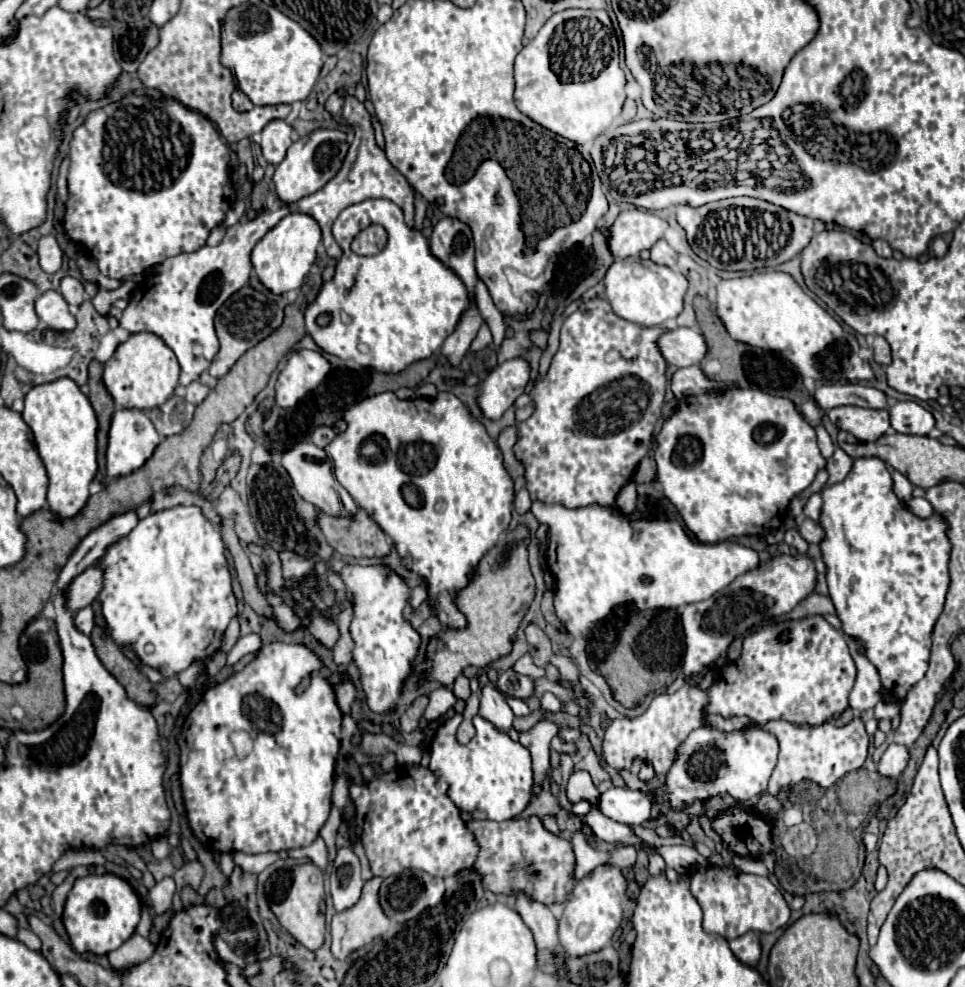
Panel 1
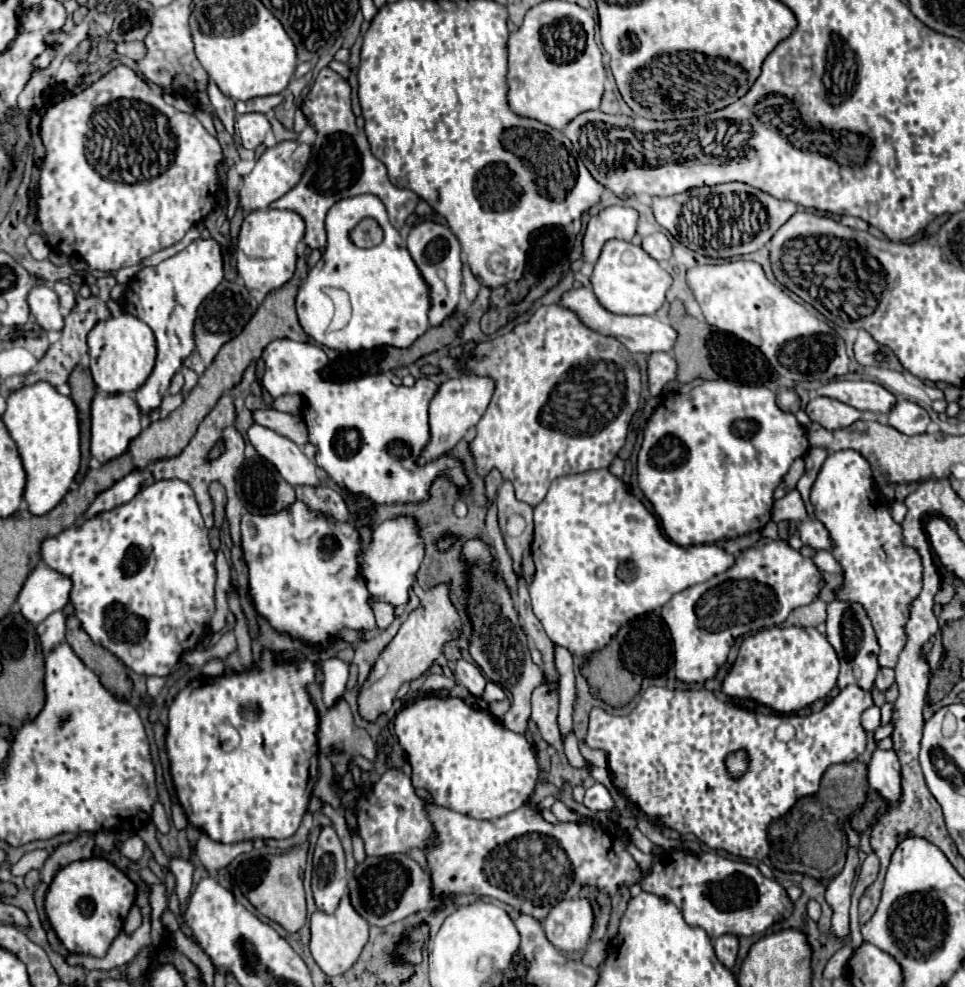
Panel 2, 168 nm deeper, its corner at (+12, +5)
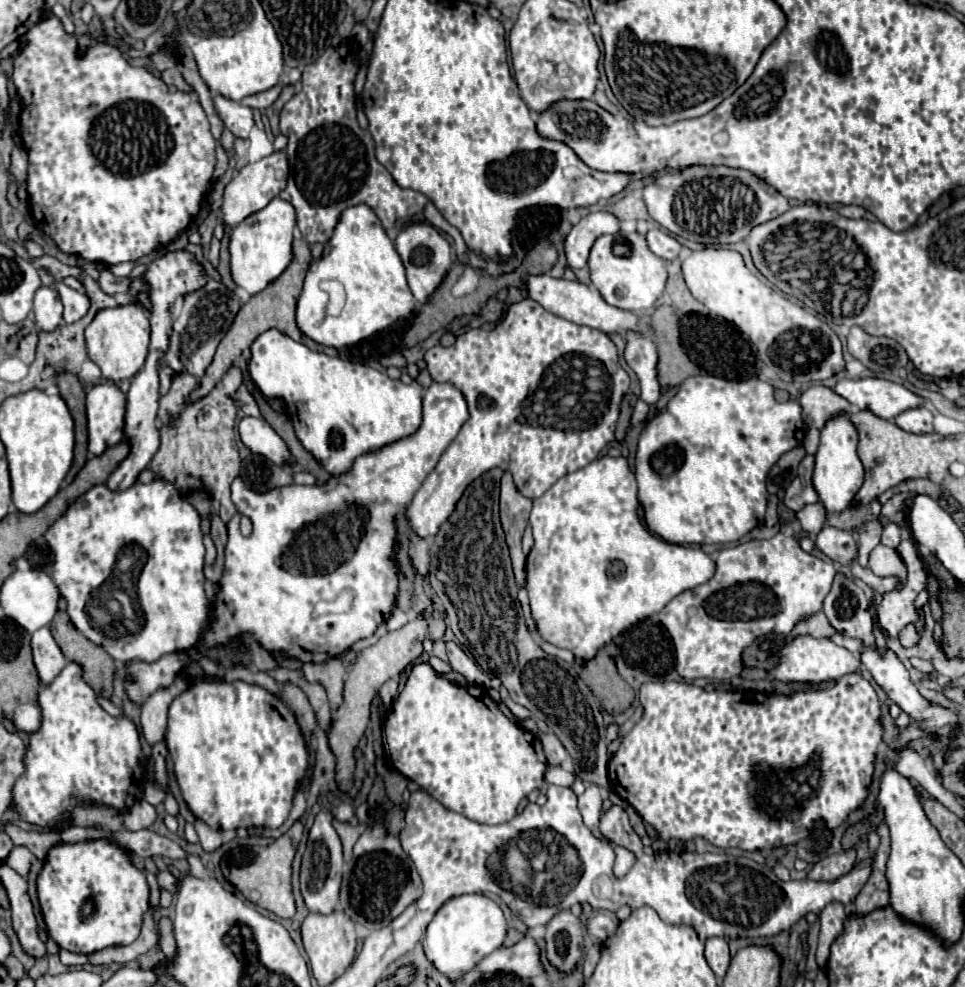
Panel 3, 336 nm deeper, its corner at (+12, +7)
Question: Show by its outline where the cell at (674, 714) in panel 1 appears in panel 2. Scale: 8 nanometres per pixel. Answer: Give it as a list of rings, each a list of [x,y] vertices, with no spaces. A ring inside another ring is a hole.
[[[848,685],[846,689],[842,689],[834,699],[832,703],[828,703],[822,711],[818,713],[810,713],[806,717],[800,717],[800,715],[778,715],[778,713],[770,713],[770,715],[762,715],[762,713],[754,713],[754,711],[746,711],[746,709],[740,709],[740,707],[734,707],[732,703],[728,701],[720,701],[712,691],[706,691],[706,689],[686,689],[686,691],[680,691],[680,689],[666,689],[666,687],[648,687],[640,699],[640,703],[632,709],[632,713],[628,715],[610,715],[606,713],[604,709],[592,709],[590,713],[590,727],[588,727],[588,735],[586,735],[586,745],[590,749],[602,749],[606,751],[608,755],[608,769],[612,771],[612,777],[614,777],[614,783],[616,787],[634,803],[638,805],[648,817],[652,819],[660,819],[664,825],[676,829],[678,833],[694,833],[700,841],[704,841],[710,849],[722,849],[730,855],[736,855],[736,857],[746,857],[746,859],[764,859],[770,851],[770,843],[768,843],[768,835],[766,835],[766,827],[786,815],[790,811],[790,807],[800,799],[800,797],[806,797],[806,795],[814,795],[818,791],[818,785],[820,785],[820,777],[822,773],[826,771],[826,767],[834,765],[834,763],[844,763],[844,761],[854,761],[856,757],[860,757],[866,749],[866,731],[862,729],[860,725],[860,715],[864,709],[872,707],[872,697],[870,697],[870,691],[864,691],[856,685]],[[780,723],[790,723],[794,729],[796,729],[796,735],[794,739],[790,739],[788,743],[784,741],[778,741],[776,739],[776,727]],[[736,749],[746,749],[748,755],[750,755],[750,767],[748,771],[744,773],[744,777],[740,779],[730,779],[726,767],[724,767],[724,759],[728,753],[736,751]]]

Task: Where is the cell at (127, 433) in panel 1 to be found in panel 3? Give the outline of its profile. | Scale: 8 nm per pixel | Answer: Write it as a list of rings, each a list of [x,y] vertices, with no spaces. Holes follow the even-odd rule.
[[[112,381],[98,383],[88,391],[86,413],[88,451],[92,455],[102,455],[108,447],[122,441],[126,397]]]

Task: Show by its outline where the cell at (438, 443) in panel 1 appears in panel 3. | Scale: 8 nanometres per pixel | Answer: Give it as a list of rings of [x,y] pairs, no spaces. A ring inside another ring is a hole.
[[[276,329],[260,333],[256,341],[250,345],[250,351],[252,351],[252,357],[248,361],[250,377],[254,379],[264,397],[282,399],[286,403],[296,437],[300,439],[304,449],[308,449],[312,457],[332,475],[346,473],[358,455],[376,451],[388,443],[412,435],[420,427],[424,389],[416,381],[404,385],[400,379],[390,379],[384,371],[312,351],[306,345],[290,339],[288,335]]]

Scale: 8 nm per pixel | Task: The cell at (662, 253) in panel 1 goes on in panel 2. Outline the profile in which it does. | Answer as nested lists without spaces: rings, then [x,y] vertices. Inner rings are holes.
[[[654,233],[642,239],[642,249],[656,261],[666,261],[672,255],[672,245],[664,233]]]

